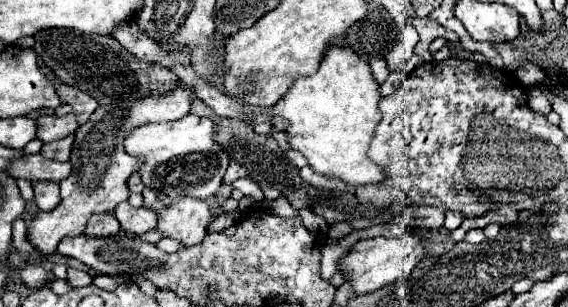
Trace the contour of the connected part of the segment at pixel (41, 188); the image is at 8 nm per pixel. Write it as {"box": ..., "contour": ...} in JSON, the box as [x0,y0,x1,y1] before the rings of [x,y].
{"box":[35,181,59,211],"contour":[[[37,181],[35,189],[35,205],[41,211],[53,211],[59,203],[59,183],[55,181]]]}

